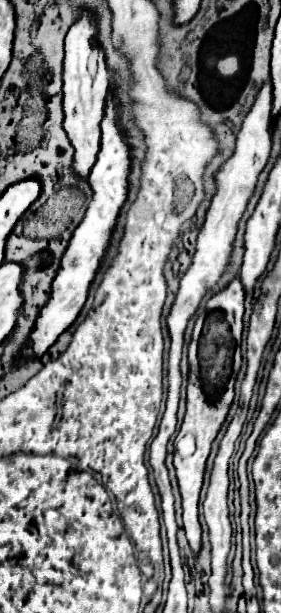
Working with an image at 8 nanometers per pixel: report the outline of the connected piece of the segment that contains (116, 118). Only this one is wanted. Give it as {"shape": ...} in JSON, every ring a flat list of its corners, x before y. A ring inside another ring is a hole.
{"shape":[[110,90,106,98,106,108,104,108,104,118,102,118,102,144,100,152,96,158,96,164,90,172,90,186,94,188,94,200,90,202,90,208,86,210,86,216,78,224,78,228,72,234,72,240,66,248,66,256,62,256,62,268,58,270,58,276,54,278,54,288,52,288,52,298,48,300,46,308,42,308,42,314,38,316,38,328,30,334,30,348,22,352,18,364,42,356,54,342,56,338,78,318,86,298,90,284,100,270,102,258,106,256,106,250,110,246,120,210,128,198,128,178,130,178,130,168,132,168,132,148,128,144,126,132,120,126,120,102,114,90]]}

